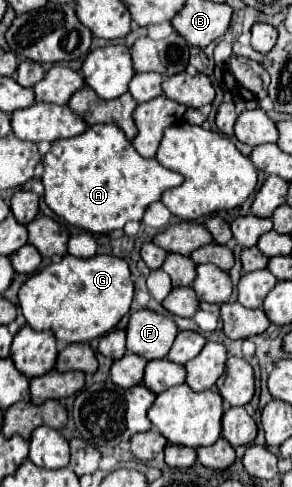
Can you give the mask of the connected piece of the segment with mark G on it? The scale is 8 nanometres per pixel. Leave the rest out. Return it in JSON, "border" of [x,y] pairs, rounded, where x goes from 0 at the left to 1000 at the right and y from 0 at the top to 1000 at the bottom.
{"border":[[[223,524],[202,540],[106,565],[65,593],[65,630],[120,680],[168,676],[195,700],[284,704],[346,692],[394,671],[449,634],[455,569],[435,536],[387,524],[271,532]]]}

